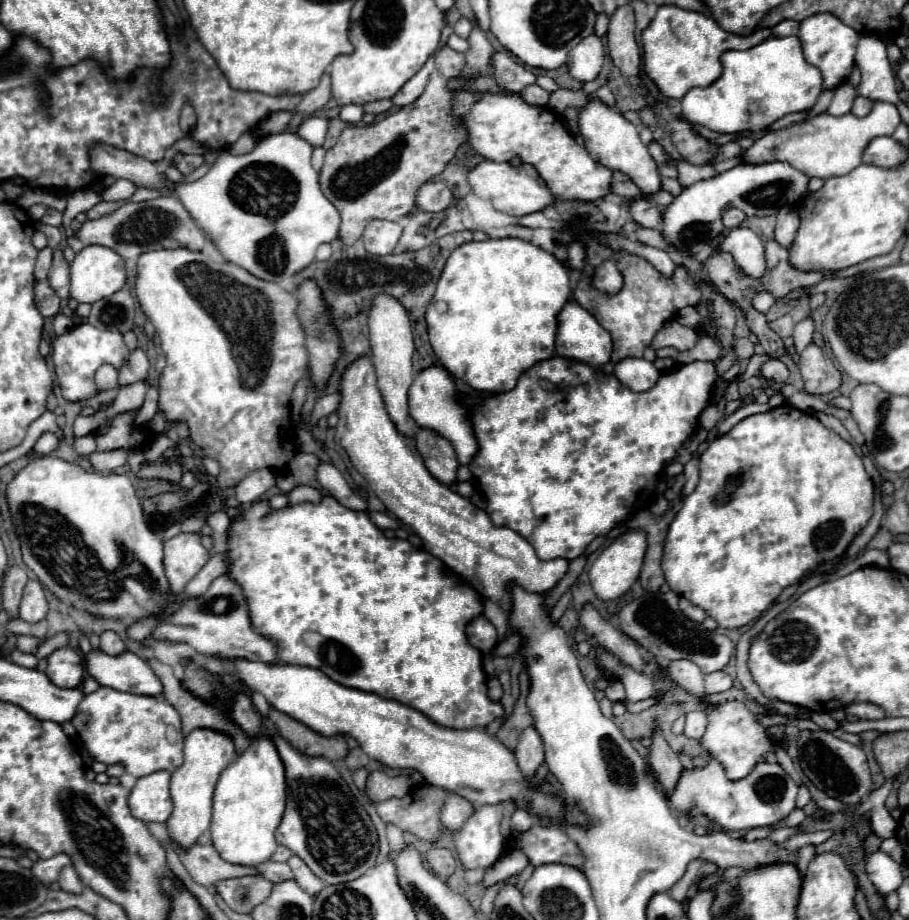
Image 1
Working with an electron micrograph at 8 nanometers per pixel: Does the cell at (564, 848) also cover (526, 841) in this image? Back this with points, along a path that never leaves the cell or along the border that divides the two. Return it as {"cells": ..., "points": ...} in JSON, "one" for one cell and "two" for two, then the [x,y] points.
{"cells":"one","points":[[545,856]]}

